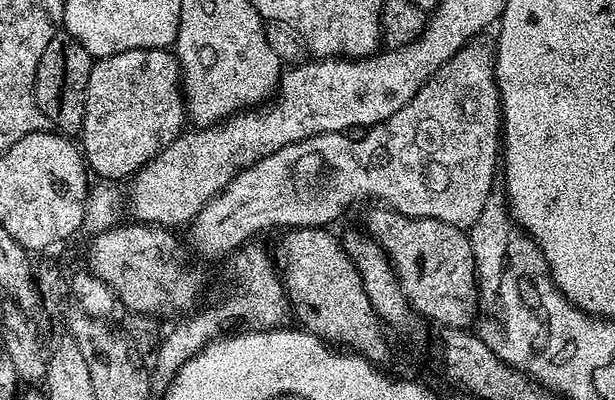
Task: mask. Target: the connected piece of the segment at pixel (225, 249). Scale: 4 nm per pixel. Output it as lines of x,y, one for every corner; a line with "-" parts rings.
480,40
469,41
468,45
463,46
463,48
461,48
461,50
459,50
451,60
440,66
438,68
438,72
434,72
431,78
429,78
428,81
425,82
422,89
420,89
420,91
414,96
414,100
410,100
410,104
406,104
406,108
398,108
398,112
394,112
394,116
390,116
386,120
382,120
376,126
367,127
367,129
365,129
363,133
361,133
364,134
361,136
361,138
352,138
356,136
349,136
344,132
338,134
319,134
318,136
310,136
309,138
307,138
306,140
302,140
301,142
295,142
294,144
290,144
289,146
283,146
281,150
279,150
278,152
274,152
270,156
266,156
261,160
261,162
255,162
254,165
247,166
245,170
240,171
240,173
237,174
236,179
234,179
230,183
230,185
226,189
224,189
224,191
222,191
222,193
213,196
213,198
210,199
209,202
207,202
206,205
203,206
198,213
196,213
195,218
192,219
190,223
190,229
192,229
192,242
194,245
196,245
197,252
202,254
206,258
222,257
221,259
223,259
225,256
231,255
236,249
243,247
245,243
249,241
248,236
250,234
256,234
259,232
259,230
266,230
270,226
284,226
283,228
295,228
297,226
319,226
321,228
331,227
333,225
331,222
334,221
335,218
338,217
339,214
342,213
343,210
351,204
351,202
356,202
359,200
359,198
377,198
377,200
380,201
377,203
383,204
389,210
396,210
399,214
405,214
405,216
408,218
433,218
434,220
442,220
446,224
456,226
462,231
467,231
469,228
471,228
471,226
478,220
478,216
482,216
482,208
486,206
486,200
493,195
494,190
492,190
492,180
495,178
495,176
497,179
498,155
502,150
502,111
500,109
500,92
496,88
496,67
494,65
494,50
493,47
489,45
489,43
487,46
487,44
484,42
476,41

